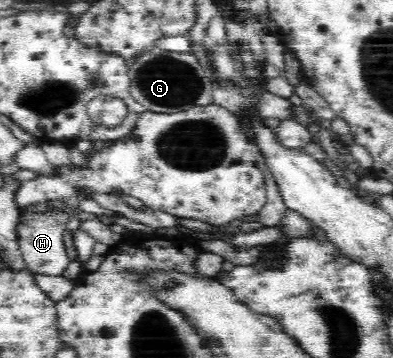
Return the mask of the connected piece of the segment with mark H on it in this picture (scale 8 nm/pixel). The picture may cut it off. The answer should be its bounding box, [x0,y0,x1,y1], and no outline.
[16,208,75,276]

